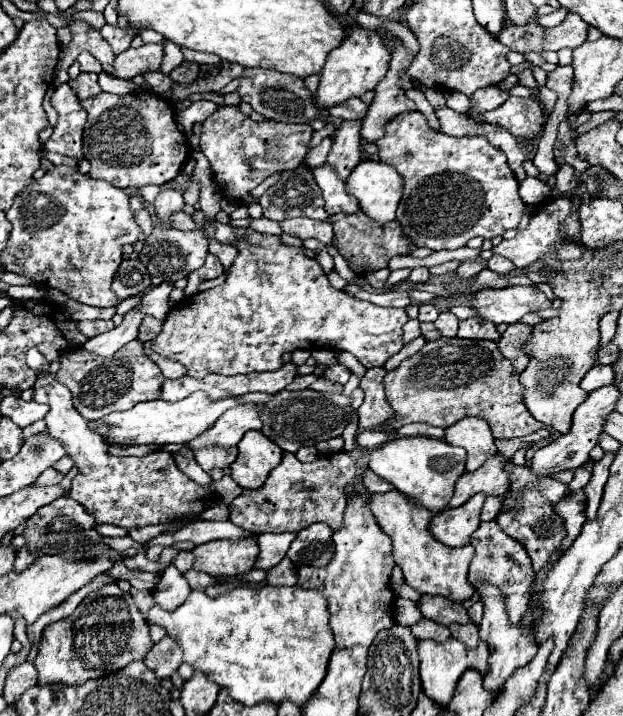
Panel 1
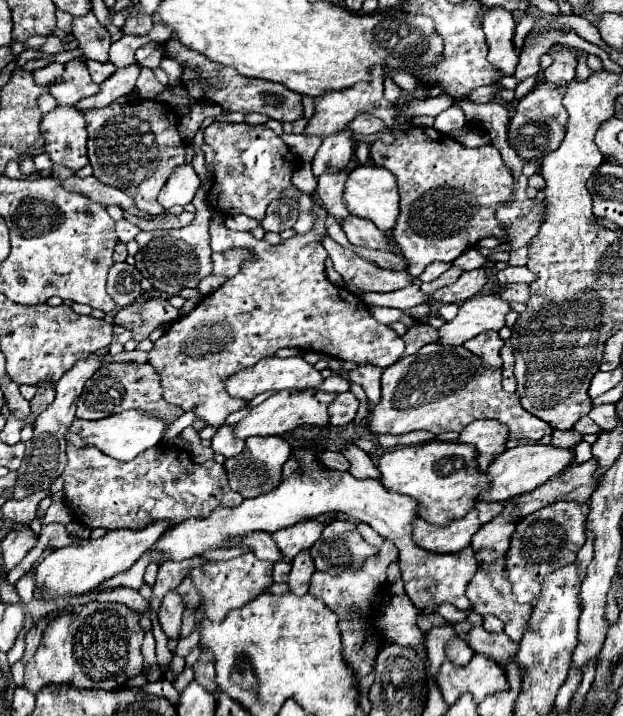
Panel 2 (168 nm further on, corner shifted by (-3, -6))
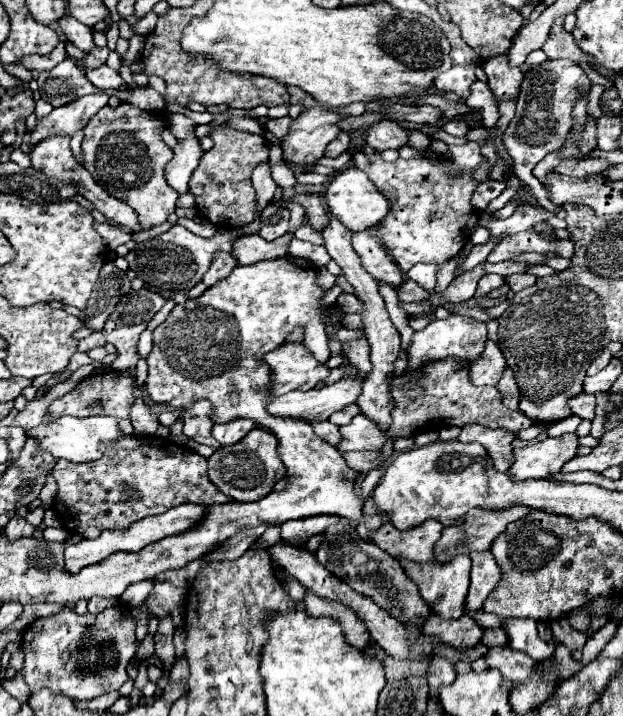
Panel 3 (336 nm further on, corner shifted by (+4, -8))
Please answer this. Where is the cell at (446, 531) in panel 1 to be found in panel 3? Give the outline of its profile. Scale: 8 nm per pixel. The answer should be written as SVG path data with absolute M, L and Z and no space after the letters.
M428 520L412 530L396 530L388 522L384 522L378 530L368 534L368 542L376 544L396 560L406 558L412 562L430 562L432 546L442 534L442 524L436 520Z

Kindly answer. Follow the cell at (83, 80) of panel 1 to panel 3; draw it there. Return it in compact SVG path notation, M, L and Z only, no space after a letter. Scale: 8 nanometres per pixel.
M64 60L50 72L40 72L36 82L40 98L52 104L54 108L70 104L80 96L102 92L100 88L94 88L86 74L80 68L76 68L70 60Z

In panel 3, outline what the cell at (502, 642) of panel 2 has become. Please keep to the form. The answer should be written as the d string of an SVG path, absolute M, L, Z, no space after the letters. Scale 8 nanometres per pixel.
M490 648L486 664L490 668L500 670L500 674L512 680L514 684L522 684L524 680L530 678L538 662L532 660L530 656L524 656L524 652L516 652L512 648Z

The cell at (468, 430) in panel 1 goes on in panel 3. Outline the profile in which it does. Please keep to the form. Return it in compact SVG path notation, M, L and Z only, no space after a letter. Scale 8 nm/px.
M466 424L458 436L460 442L478 442L482 444L490 458L494 460L494 468L500 472L506 472L512 462L514 462L514 454L512 454L512 440L516 436L508 430L492 430L488 426L482 424Z

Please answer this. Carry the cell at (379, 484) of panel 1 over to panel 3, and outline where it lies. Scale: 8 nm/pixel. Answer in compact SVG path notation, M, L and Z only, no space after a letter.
M314 420L314 424L312 424L312 428L314 428L314 432L318 434L318 436L322 436L328 444L332 444L332 446L338 446L338 442L340 442L340 432L338 432L338 426L336 424L332 424L332 422L328 422L328 420Z

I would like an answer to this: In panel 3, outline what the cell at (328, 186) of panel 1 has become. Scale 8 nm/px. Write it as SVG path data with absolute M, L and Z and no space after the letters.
M368 230L356 232L352 236L352 246L358 252L364 270L376 282L384 282L384 284L390 284L392 288L398 288L406 280L406 276L402 274L398 264L388 256L388 252L382 248L380 240L376 240L376 236L372 232L368 232Z

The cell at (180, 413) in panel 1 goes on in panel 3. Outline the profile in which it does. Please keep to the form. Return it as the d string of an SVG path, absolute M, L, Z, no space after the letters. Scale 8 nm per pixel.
M62 416L54 424L40 424L32 430L28 430L26 436L38 440L38 448L50 452L54 458L64 458L64 460L72 460L72 462L98 460L102 456L98 450L102 440L116 442L118 438L122 438L118 432L118 420L112 416L90 416L90 418Z

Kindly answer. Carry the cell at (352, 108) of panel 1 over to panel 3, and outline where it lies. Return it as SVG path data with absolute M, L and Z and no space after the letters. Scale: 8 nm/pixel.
M382 120L378 124L372 124L368 130L368 146L374 150L398 150L404 144L408 144L410 138L410 130L404 128L398 122L390 122L390 120Z

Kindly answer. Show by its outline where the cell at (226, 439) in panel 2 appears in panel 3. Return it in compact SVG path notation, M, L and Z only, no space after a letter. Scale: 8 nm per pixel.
M236 418L224 424L214 424L212 428L212 436L220 442L220 446L228 446L228 444L236 444L240 438L244 438L256 424L248 418Z

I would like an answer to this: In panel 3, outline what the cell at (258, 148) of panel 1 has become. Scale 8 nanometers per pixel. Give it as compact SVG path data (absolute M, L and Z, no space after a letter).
M216 126L212 132L214 146L204 152L198 168L190 178L190 194L196 198L198 212L218 228L240 228L256 218L256 196L250 174L256 164L268 160L268 144L264 136Z

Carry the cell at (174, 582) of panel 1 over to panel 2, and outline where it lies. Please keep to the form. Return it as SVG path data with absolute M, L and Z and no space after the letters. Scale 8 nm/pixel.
M169 590L159 608L159 624L169 638L179 638L181 616L183 616L183 598L175 590Z

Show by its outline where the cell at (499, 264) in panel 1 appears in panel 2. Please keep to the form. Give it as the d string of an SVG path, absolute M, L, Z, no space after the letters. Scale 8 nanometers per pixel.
M505 268L505 270L497 270L497 280L499 282L533 282L535 280L535 274L531 274L527 268Z

